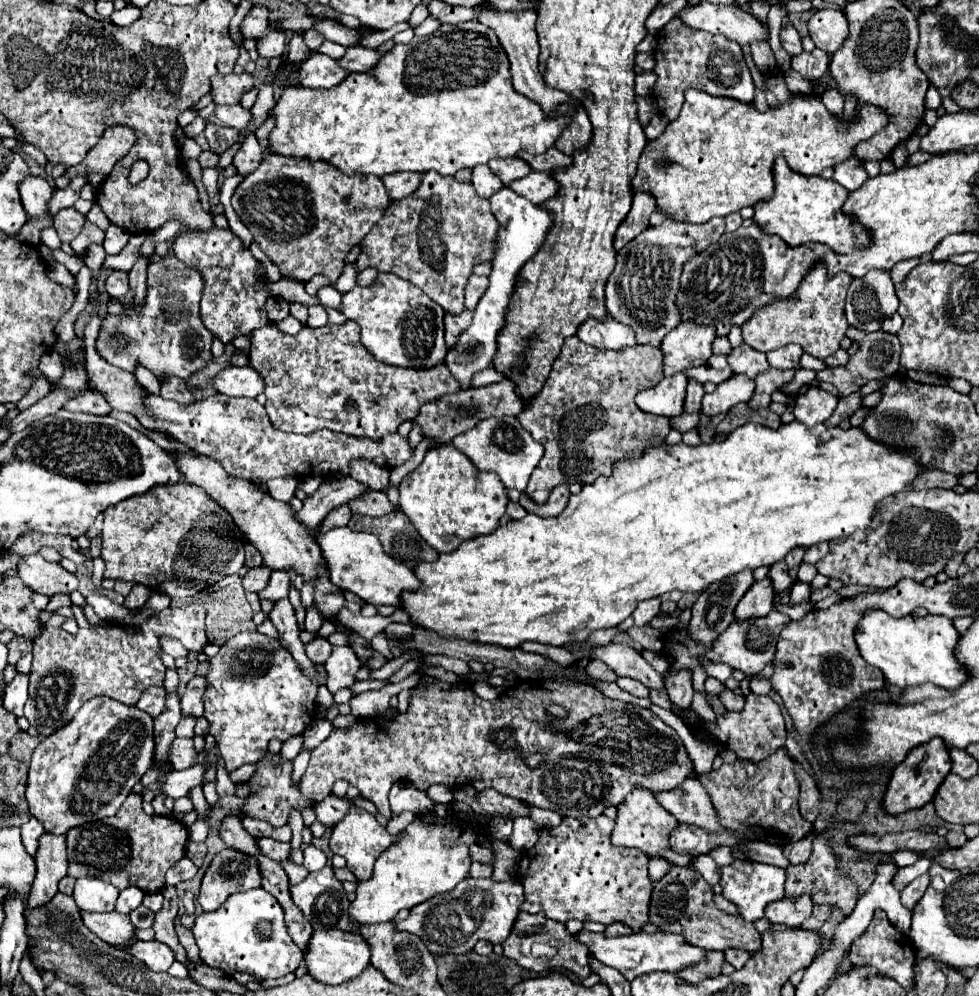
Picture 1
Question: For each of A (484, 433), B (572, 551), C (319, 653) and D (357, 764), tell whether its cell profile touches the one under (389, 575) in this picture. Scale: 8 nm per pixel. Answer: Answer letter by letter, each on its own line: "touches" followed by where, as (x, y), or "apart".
A: apart
B: touches (410, 590)
C: apart
D: apart

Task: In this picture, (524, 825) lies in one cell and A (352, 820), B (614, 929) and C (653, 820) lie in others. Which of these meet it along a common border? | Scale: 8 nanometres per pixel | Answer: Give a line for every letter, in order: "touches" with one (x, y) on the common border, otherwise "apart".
A: apart
B: apart
C: apart

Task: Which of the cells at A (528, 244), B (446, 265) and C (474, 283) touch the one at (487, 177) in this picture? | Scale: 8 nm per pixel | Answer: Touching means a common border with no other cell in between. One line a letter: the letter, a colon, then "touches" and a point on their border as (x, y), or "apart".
A: touches (496, 191)
B: touches (476, 193)
C: apart

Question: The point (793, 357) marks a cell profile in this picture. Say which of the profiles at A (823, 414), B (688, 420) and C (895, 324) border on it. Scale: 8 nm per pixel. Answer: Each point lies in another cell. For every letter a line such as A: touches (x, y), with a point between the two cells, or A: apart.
A: apart
B: apart
C: apart

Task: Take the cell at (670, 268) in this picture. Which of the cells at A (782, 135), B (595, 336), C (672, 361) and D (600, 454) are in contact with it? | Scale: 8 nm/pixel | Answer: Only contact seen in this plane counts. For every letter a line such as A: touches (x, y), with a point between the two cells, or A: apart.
A: touches (694, 223)
B: touches (625, 325)
C: touches (669, 332)
D: touches (648, 344)

